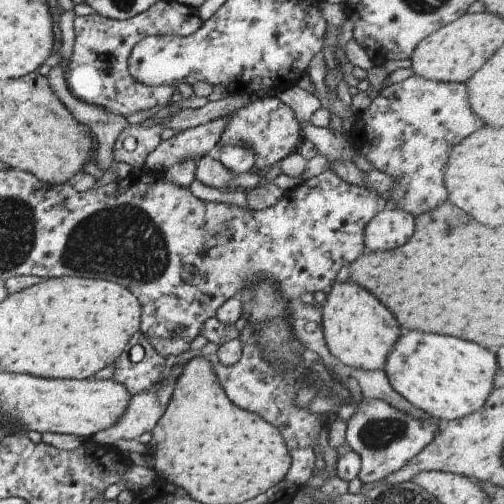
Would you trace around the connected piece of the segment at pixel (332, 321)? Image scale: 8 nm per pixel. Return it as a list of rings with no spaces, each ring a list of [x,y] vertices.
[[[350,279],[334,280],[332,290],[326,294],[320,309],[326,346],[341,363],[362,370],[384,371],[386,358],[402,330],[392,312],[380,304],[372,292],[360,288]]]

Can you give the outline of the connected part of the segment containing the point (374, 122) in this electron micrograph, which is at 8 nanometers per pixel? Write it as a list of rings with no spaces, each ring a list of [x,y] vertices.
[[[420,75],[386,85],[366,109],[359,111],[354,125],[365,129],[358,151],[374,169],[392,176],[394,188],[387,191],[388,206],[418,218],[448,201],[444,172],[450,150],[485,123],[467,100],[466,83],[428,80]]]

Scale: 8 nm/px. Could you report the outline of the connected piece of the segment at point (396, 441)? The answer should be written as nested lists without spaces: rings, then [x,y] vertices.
[[[363,398],[346,425],[346,442],[360,456],[361,471],[357,477],[363,484],[374,484],[396,474],[408,460],[412,460],[424,446],[430,444],[441,427],[440,418],[416,418],[384,400]]]

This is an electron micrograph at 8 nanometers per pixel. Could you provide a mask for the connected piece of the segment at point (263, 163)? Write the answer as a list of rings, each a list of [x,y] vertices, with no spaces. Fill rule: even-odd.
[[[279,97],[255,98],[242,110],[226,117],[226,128],[220,136],[217,146],[240,144],[254,152],[254,166],[259,172],[268,170],[272,164],[295,152],[303,141],[303,135],[294,111],[284,104]]]

